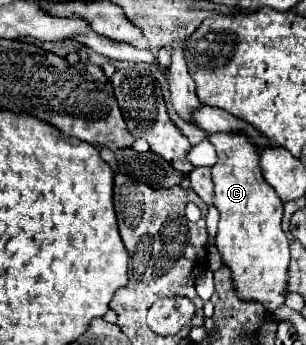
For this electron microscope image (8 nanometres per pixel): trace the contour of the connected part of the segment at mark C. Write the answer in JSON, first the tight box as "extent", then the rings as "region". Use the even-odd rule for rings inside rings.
{"extent":[208,132,290,312],"region":[[[214,132],[208,142],[216,146],[218,162],[212,166],[216,186],[214,206],[220,212],[216,246],[224,264],[232,270],[232,280],[240,296],[258,300],[266,310],[274,312],[282,306],[286,294],[286,270],[290,262],[288,238],[282,230],[284,202],[264,180],[260,168],[260,150],[244,132]]]}

